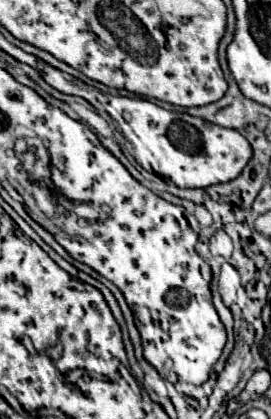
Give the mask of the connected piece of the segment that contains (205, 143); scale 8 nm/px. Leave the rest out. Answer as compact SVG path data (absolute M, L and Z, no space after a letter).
M44 62L44 80L54 86L58 92L80 96L88 100L96 110L104 110L110 114L114 122L120 122L118 130L126 136L126 140L134 146L136 162L166 180L172 180L178 188L208 188L212 184L234 180L252 156L252 148L248 140L232 130L218 124L212 124L202 118L194 118L186 112L170 112L156 106L150 100L141 97L128 98L120 95L107 95L94 86L84 84L82 80L52 68Z

